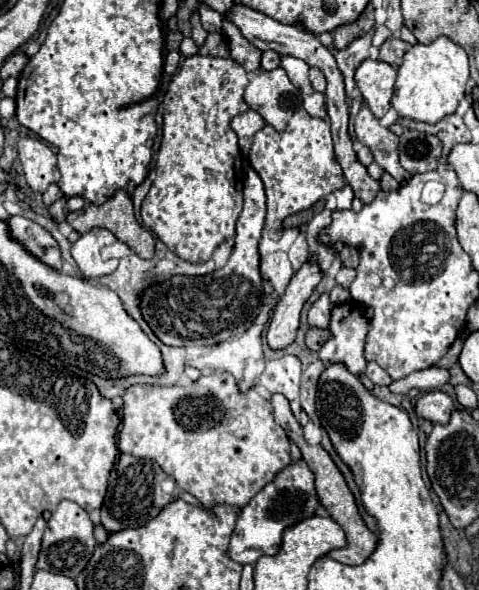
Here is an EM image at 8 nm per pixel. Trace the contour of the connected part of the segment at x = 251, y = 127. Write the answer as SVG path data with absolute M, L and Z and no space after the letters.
M252 109L232 119L230 127L232 127L234 133L238 135L238 143L240 143L240 149L242 149L244 155L248 155L256 131L260 131L264 125L266 125L264 119L262 119L256 111L252 111Z

